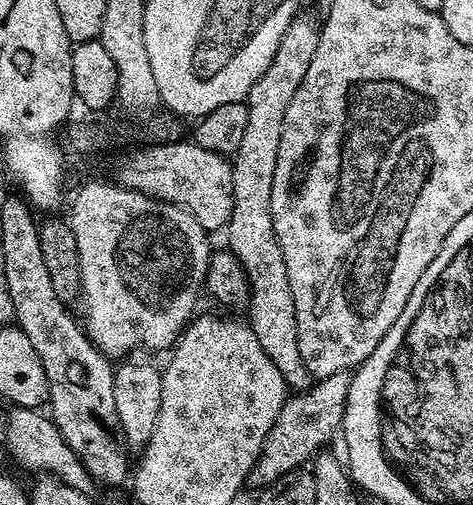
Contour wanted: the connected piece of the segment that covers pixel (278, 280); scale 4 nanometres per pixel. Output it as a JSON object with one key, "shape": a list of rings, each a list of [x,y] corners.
{"shape":[[[298,17],[288,27],[280,41],[280,49],[276,49],[276,57],[272,57],[272,65],[264,69],[264,73],[252,85],[245,97],[248,109],[248,125],[244,128],[244,137],[240,140],[240,149],[232,156],[232,193],[234,204],[230,220],[224,228],[225,246],[231,255],[237,257],[244,269],[246,279],[250,282],[250,301],[248,304],[248,322],[256,333],[260,345],[272,363],[284,377],[287,388],[295,392],[307,391],[312,385],[312,376],[308,365],[304,365],[304,357],[300,357],[300,337],[296,333],[296,301],[292,301],[292,285],[288,285],[288,269],[284,265],[284,253],[280,253],[280,241],[276,241],[276,229],[272,229],[272,177],[276,177],[276,157],[280,153],[280,133],[284,133],[284,113],[288,113],[288,105],[292,105],[292,97],[296,97],[296,89],[300,89],[300,81],[304,81],[304,73],[308,73],[308,65],[312,65],[312,53],[316,53],[319,30],[304,17]]]}

